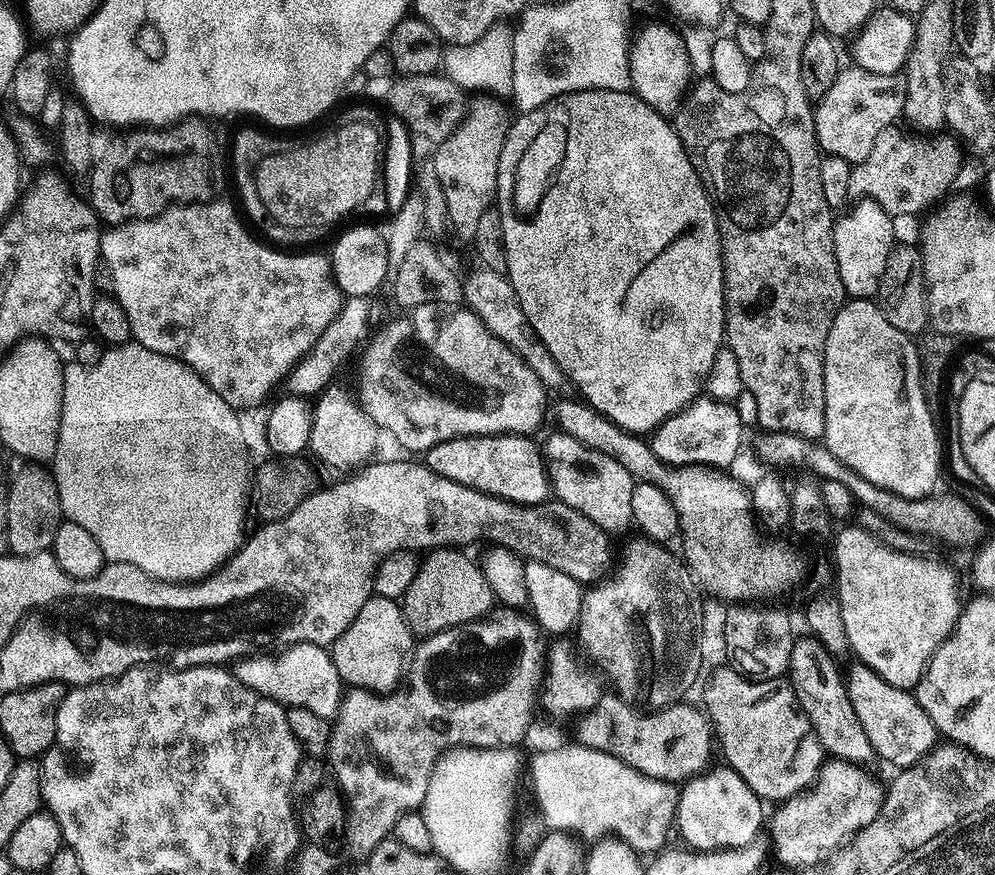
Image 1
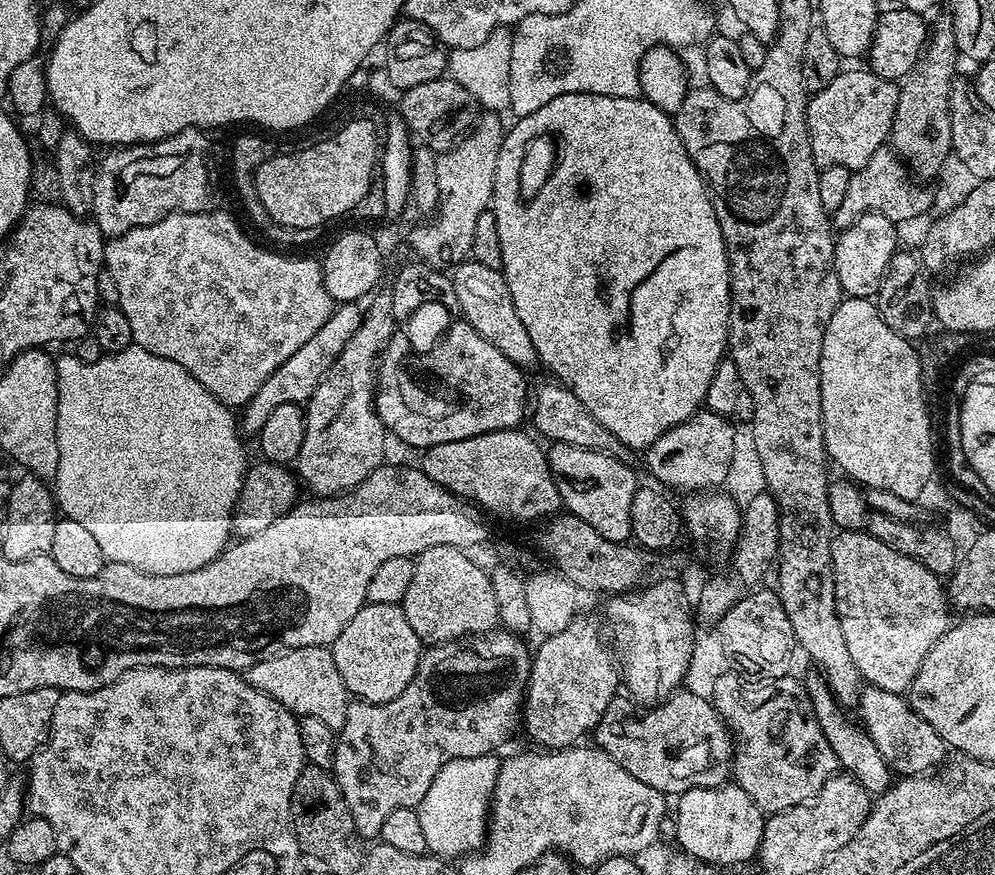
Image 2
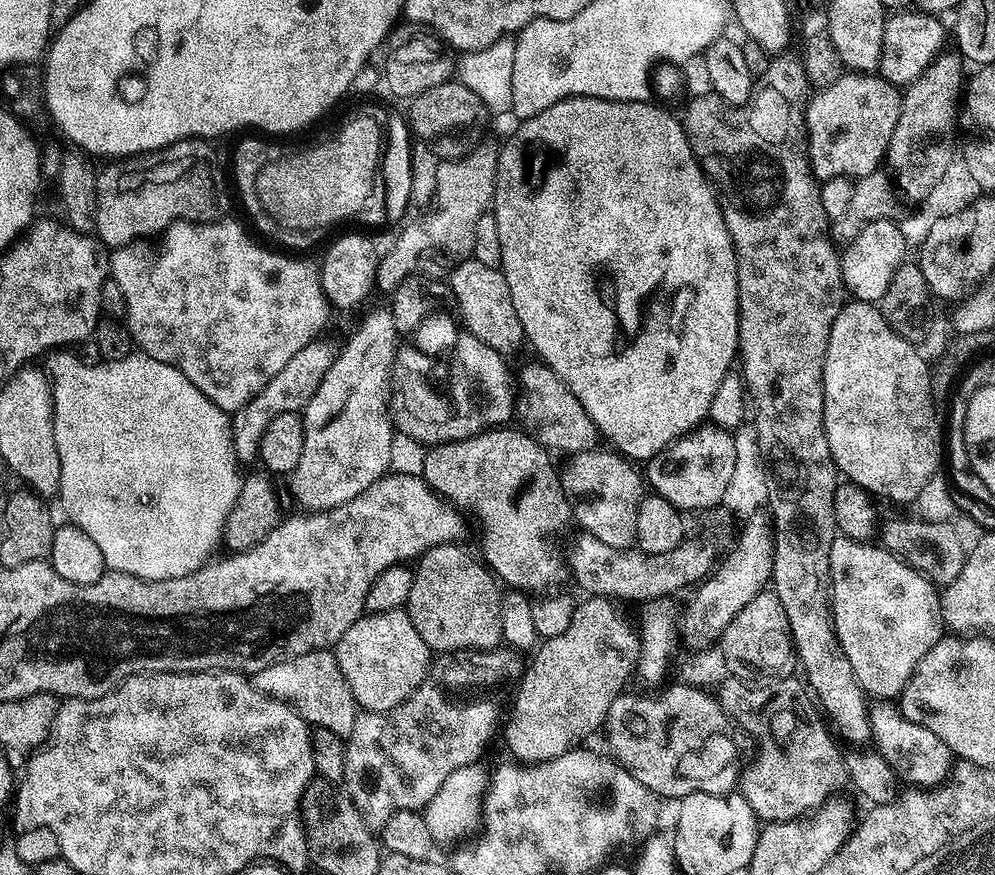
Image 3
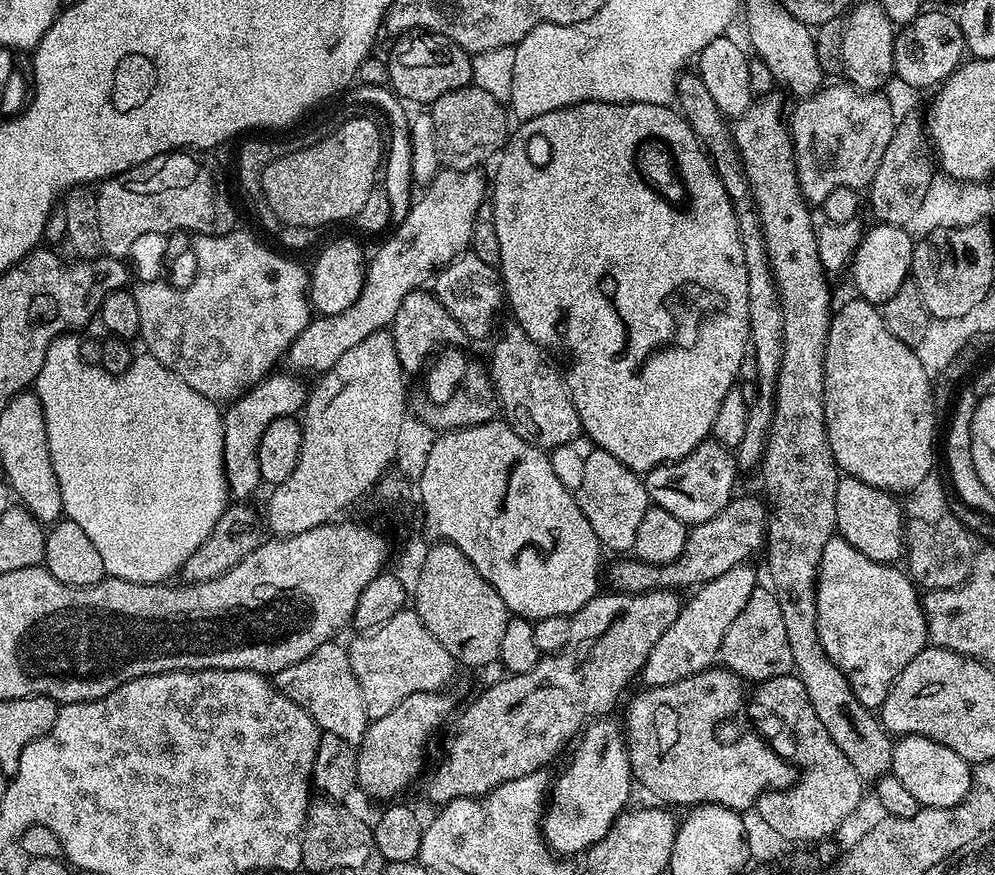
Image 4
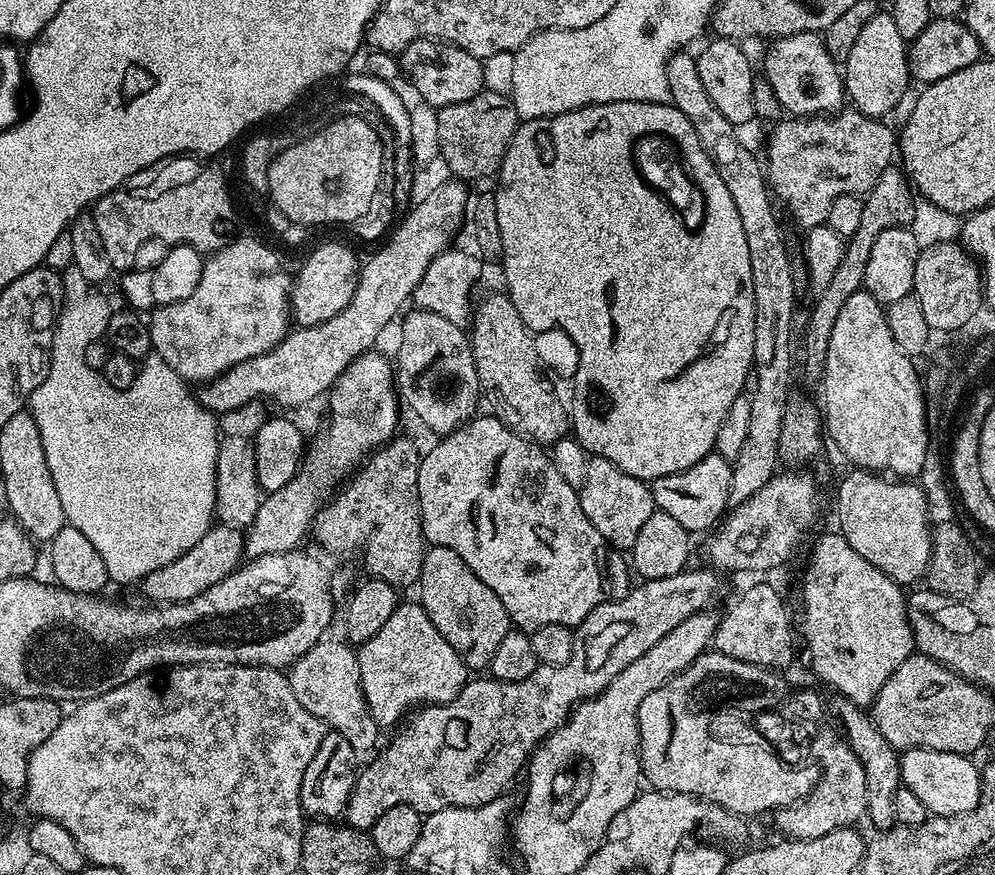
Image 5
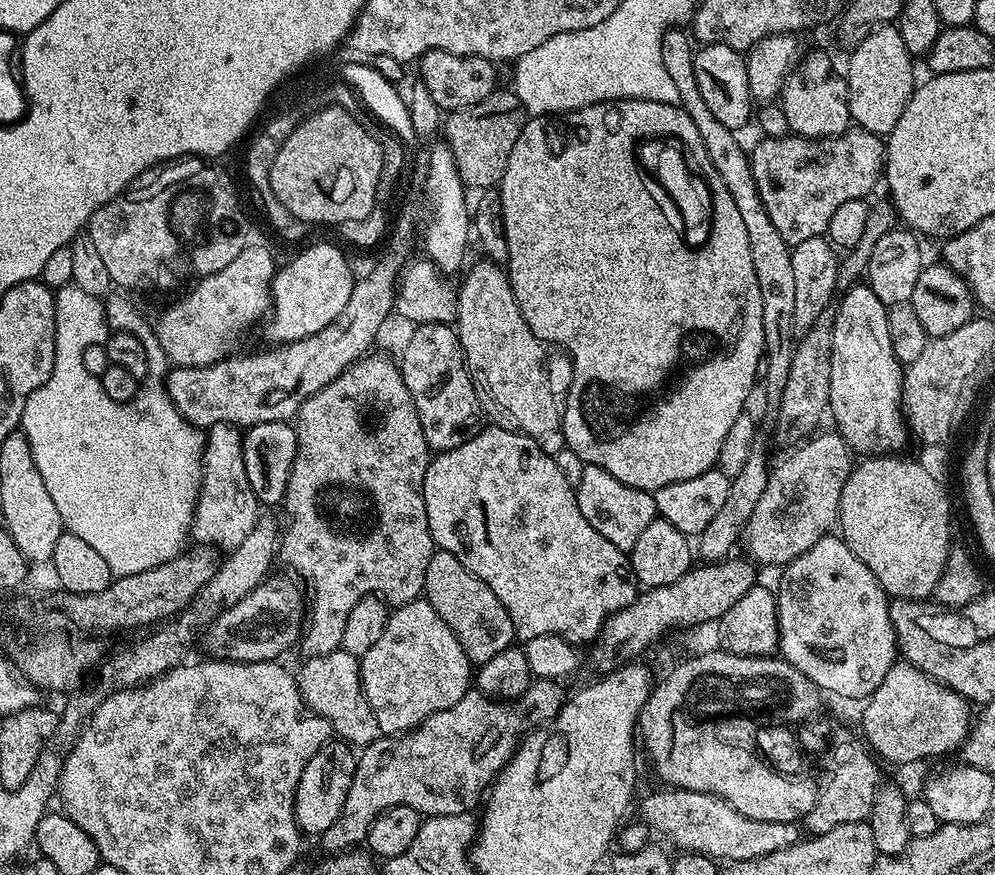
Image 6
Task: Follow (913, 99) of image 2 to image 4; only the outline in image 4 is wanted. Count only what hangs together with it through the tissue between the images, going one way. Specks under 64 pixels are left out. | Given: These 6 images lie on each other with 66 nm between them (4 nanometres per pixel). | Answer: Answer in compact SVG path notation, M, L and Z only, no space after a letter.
M908 116L899 121L896 131L890 138L890 146L886 146L886 154L882 154L882 162L878 162L878 170L874 174L872 183L866 192L866 204L872 207L872 220L877 224L898 224L907 226L912 223L914 214L918 211L918 206L922 205L922 200L926 192L930 190L934 175L934 156L930 151L929 141L926 139L926 124L923 119L916 116Z

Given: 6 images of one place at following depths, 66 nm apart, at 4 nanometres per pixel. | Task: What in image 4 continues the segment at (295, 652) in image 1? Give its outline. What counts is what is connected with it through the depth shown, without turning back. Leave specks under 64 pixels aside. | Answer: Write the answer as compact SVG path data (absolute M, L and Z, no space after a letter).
M329 642L318 646L318 650L302 658L302 662L275 673L274 683L279 692L286 694L286 698L302 706L302 710L314 718L321 733L338 734L338 738L346 738L346 742L353 746L359 746L362 738L369 735L370 717L366 702L362 698L358 678L354 678L354 670L350 670L348 649L343 643Z

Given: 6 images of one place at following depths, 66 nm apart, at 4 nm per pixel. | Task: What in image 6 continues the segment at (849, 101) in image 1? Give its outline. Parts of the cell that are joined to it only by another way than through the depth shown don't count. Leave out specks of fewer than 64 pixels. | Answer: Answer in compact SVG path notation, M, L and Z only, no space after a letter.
M855 126L849 127L841 136L830 136L819 143L810 142L805 136L795 134L760 138L760 141L750 148L752 173L758 186L758 194L762 198L762 206L766 206L770 222L774 222L774 230L778 230L778 234L782 234L782 238L790 246L808 238L824 236L830 226L830 217L834 210L838 210L838 206L842 206L842 202L863 200L876 183L881 183L885 147L885 141L881 137Z

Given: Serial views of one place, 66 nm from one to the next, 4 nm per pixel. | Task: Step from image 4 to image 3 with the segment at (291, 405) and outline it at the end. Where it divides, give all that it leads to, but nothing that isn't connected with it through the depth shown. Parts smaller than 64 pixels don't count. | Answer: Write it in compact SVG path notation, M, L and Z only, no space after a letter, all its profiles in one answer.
M320 340L312 341L298 350L293 358L286 362L285 366L274 374L246 406L242 406L236 412L231 413L232 441L234 442L234 454L241 465L255 461L260 454L262 434L266 434L266 426L278 418L278 414L290 414L291 412L303 413L305 406L314 398L314 390L322 382L326 372L332 365L333 351L323 346Z

